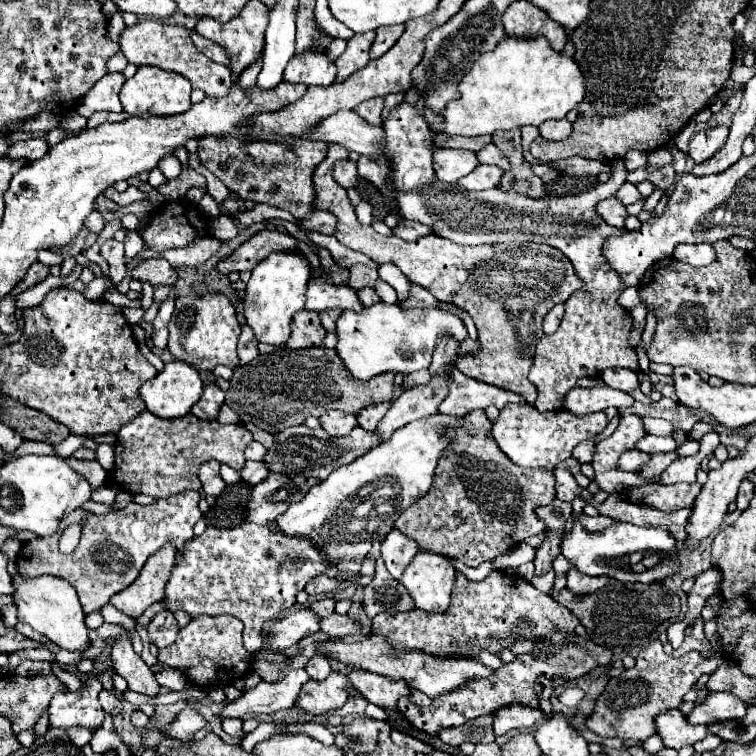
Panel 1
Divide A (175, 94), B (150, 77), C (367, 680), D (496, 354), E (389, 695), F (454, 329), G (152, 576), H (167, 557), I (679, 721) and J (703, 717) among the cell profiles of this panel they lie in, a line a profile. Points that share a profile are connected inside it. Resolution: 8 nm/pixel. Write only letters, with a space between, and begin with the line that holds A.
A B
C E
D
F
G H
I
J

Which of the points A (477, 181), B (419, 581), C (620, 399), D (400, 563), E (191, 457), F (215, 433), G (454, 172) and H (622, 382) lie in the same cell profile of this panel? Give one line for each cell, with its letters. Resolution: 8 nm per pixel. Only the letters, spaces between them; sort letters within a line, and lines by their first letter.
A
B
C
D
E F
G
H

